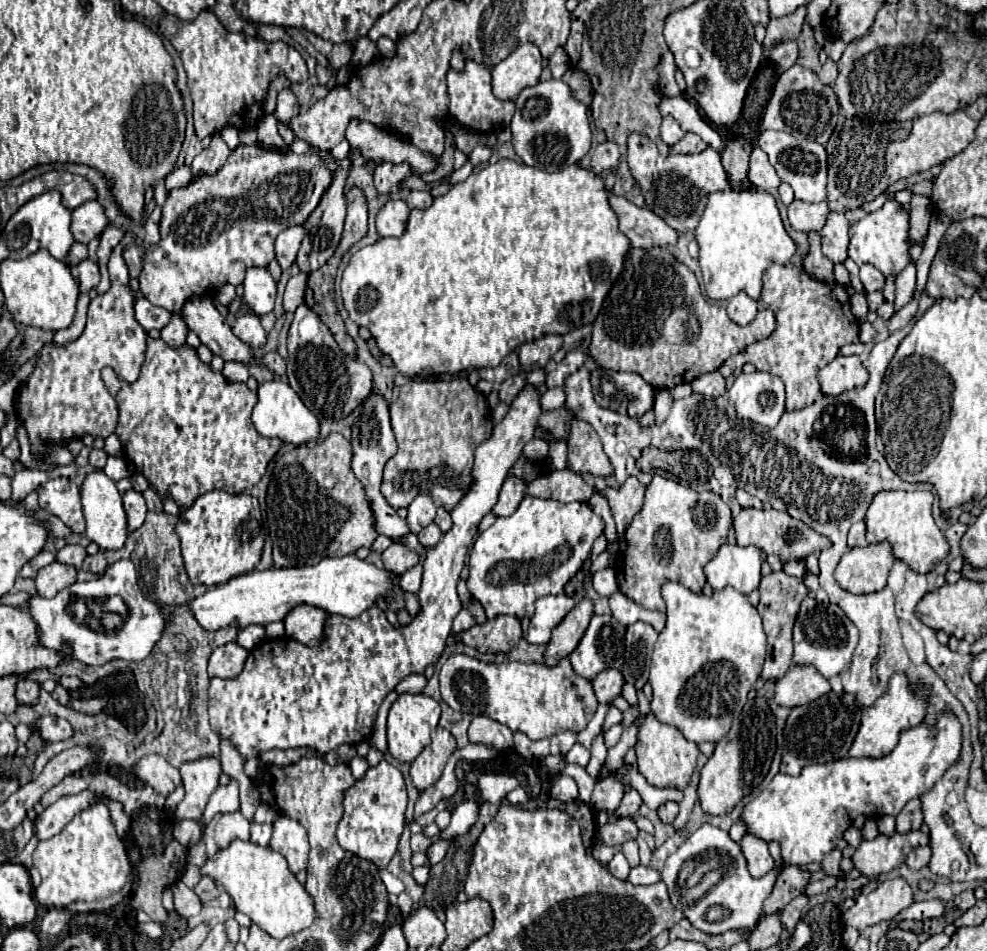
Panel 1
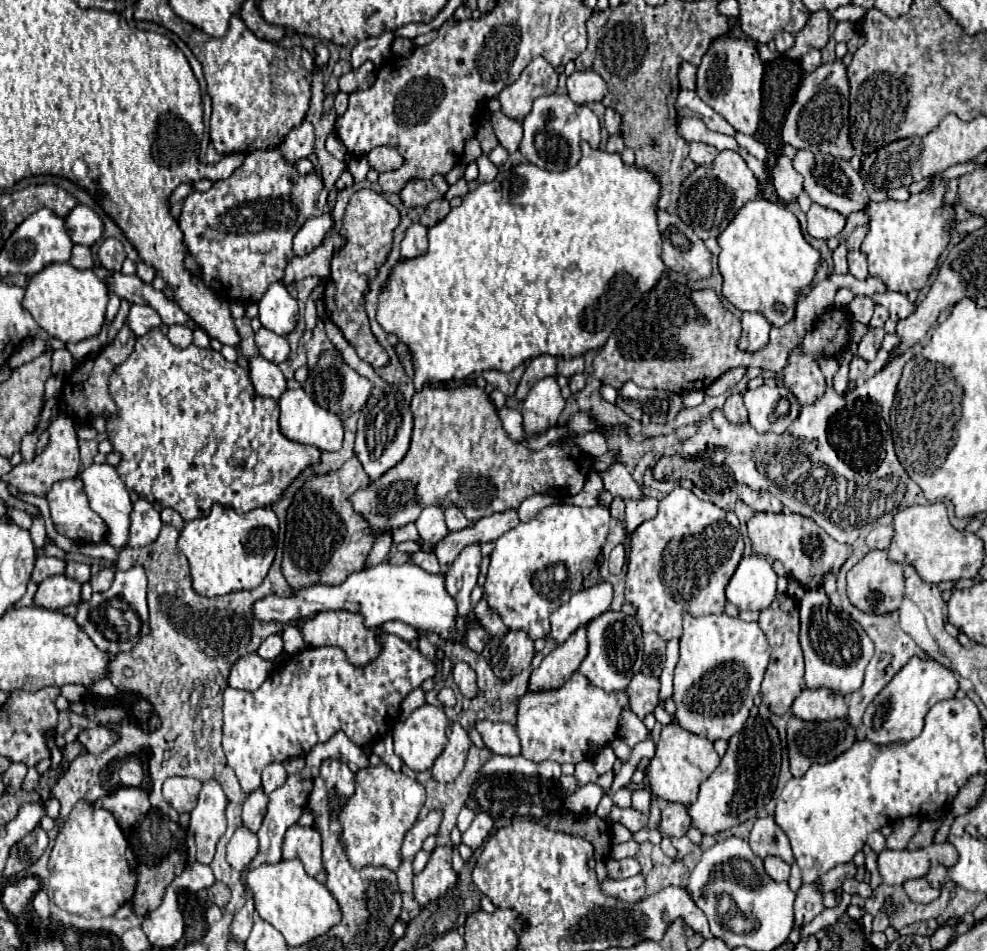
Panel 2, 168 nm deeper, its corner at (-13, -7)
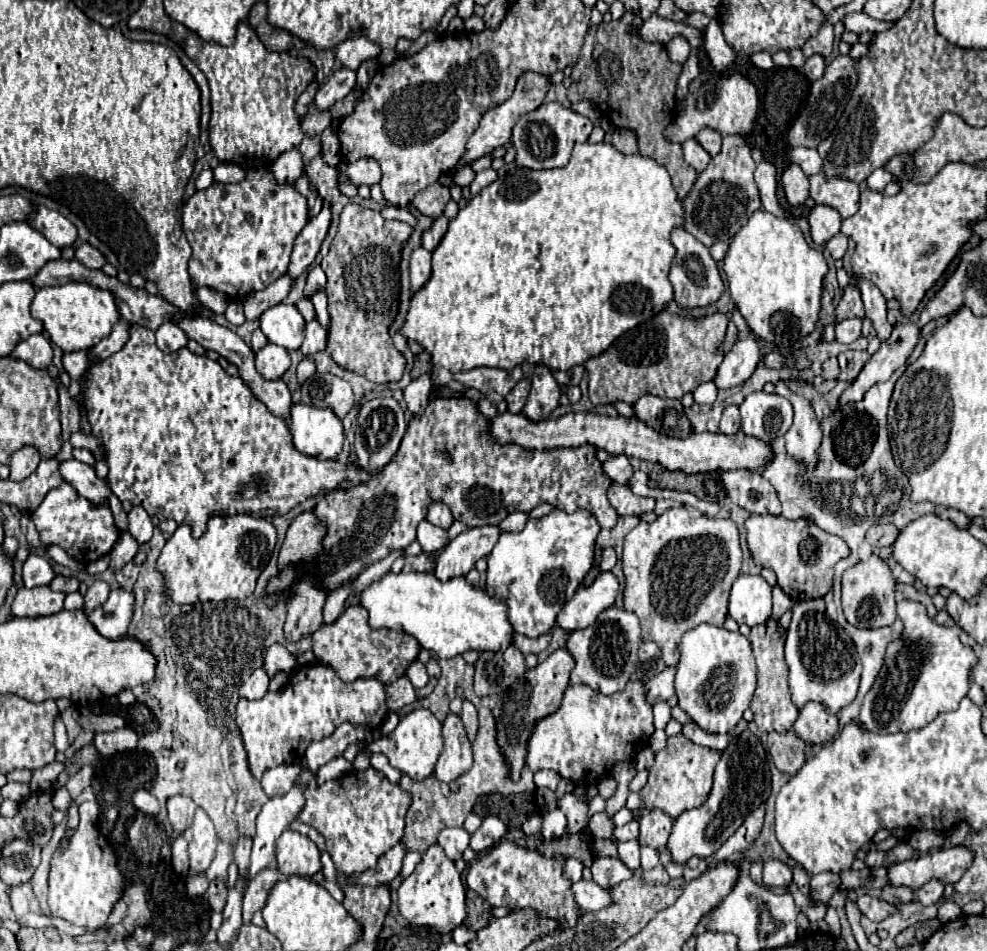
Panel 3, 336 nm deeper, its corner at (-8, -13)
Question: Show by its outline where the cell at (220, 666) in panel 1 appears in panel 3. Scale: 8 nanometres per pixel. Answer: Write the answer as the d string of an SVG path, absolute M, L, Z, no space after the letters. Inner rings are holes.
M255 669L251 677L239 687L239 697L243 699L261 699L267 693L269 675L263 669Z

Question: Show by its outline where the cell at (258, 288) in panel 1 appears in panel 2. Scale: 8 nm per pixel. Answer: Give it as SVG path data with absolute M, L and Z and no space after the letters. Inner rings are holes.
M274 283L260 299L260 315L258 319L262 325L282 337L294 331L298 321L298 303L296 299L286 291L284 285Z

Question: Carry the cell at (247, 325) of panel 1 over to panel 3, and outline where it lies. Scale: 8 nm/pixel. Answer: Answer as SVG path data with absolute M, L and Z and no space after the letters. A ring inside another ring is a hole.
M267 343L265 347L261 347L257 351L255 365L265 379L279 379L289 369L291 359L289 359L289 353L285 347Z

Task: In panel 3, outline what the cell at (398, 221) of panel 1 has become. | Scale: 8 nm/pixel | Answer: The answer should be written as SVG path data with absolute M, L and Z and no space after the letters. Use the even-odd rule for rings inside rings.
M417 247L409 257L409 277L413 291L421 289L431 273L431 253L423 247Z

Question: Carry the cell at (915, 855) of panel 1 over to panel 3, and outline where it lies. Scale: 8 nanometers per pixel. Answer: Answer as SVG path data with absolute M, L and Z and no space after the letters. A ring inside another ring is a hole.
M931 879L921 889L917 889L915 895L923 905L933 905L943 897L943 883L939 879Z

